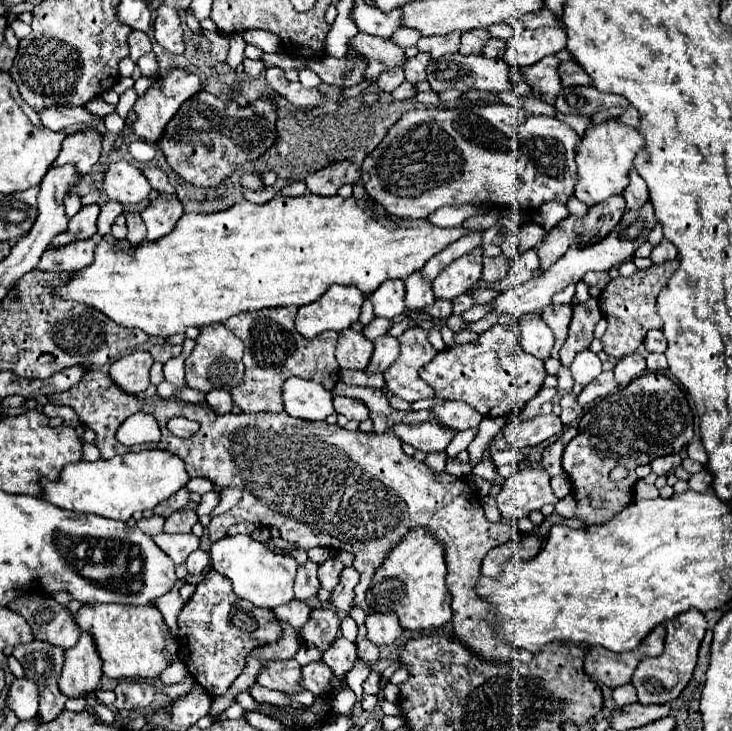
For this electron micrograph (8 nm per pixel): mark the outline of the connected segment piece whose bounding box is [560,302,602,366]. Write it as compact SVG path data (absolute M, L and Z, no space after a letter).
M596 302L592 308L590 308L590 304L574 304L572 306L570 334L568 334L566 344L560 350L560 362L564 366L570 366L578 352L590 348L590 342L594 340L594 326L598 324L600 318L602 318L602 312L596 306Z

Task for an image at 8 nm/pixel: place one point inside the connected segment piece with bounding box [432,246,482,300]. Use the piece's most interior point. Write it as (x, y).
(458, 277)

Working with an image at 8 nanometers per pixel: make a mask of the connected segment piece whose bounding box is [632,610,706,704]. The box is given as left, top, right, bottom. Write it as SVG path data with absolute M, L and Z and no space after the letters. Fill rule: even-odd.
M686 610L666 622L666 646L664 646L662 656L642 660L632 676L632 684L638 690L638 702L666 704L666 702L676 700L682 694L682 690L692 678L696 658L698 658L698 648L704 634L706 634L706 618L700 610Z

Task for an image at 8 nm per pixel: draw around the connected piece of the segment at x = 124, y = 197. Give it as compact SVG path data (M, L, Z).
M126 160L108 166L104 176L104 192L110 200L116 200L124 206L134 206L146 200L150 190L148 178Z

